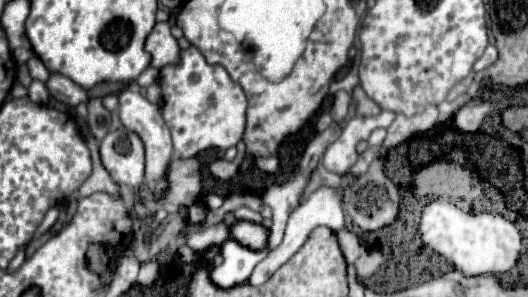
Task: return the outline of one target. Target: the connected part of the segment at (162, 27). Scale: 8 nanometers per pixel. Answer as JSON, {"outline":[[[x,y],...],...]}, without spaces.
{"outline":[[[157,22],[153,32],[147,36],[145,50],[151,54],[151,66],[163,68],[167,64],[177,64],[179,46],[171,34],[169,22]]]}

